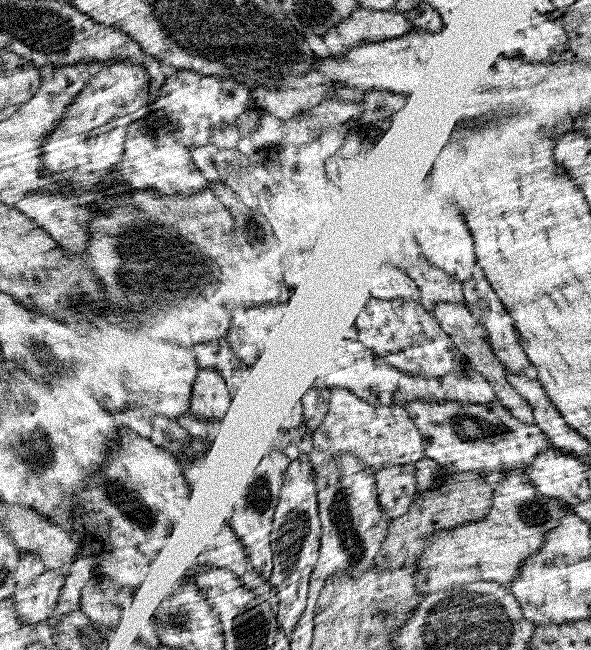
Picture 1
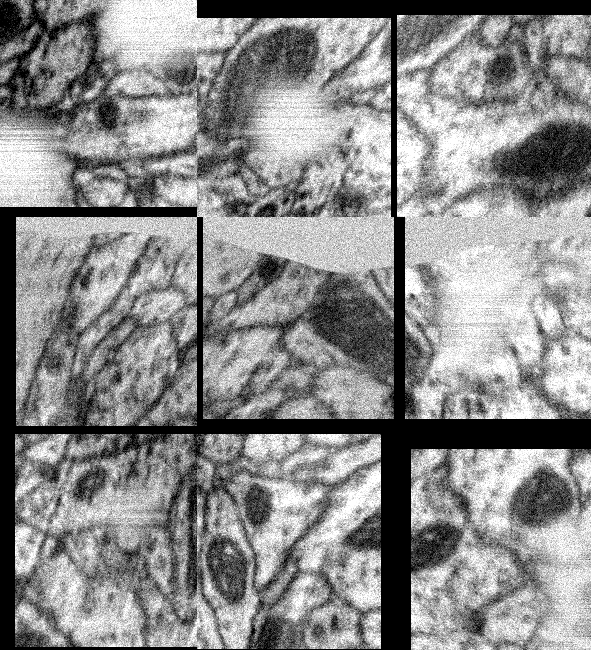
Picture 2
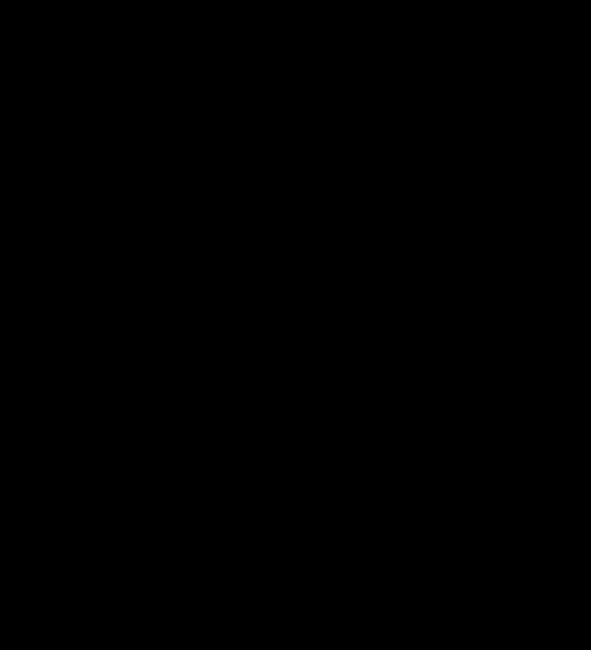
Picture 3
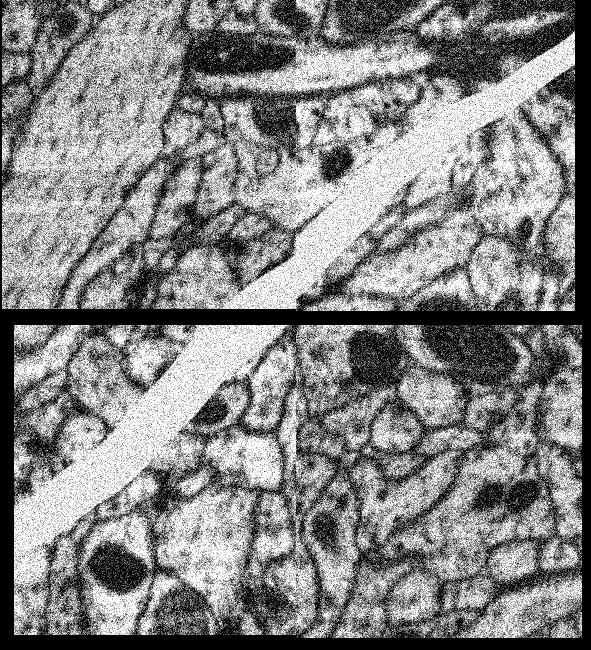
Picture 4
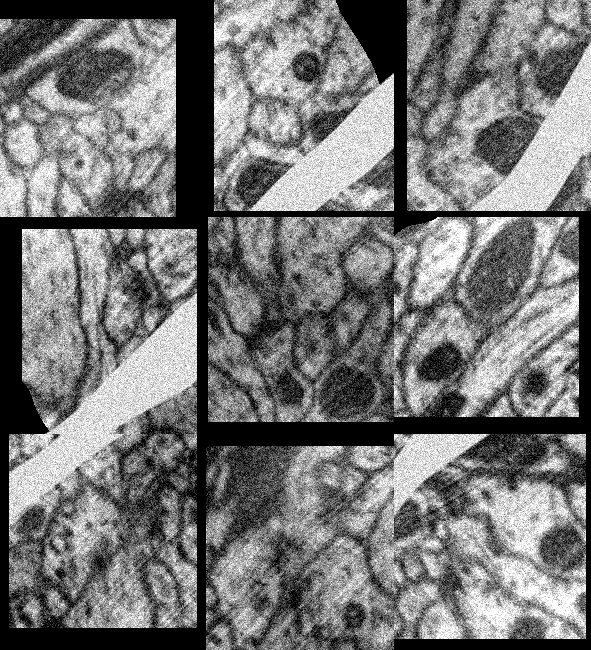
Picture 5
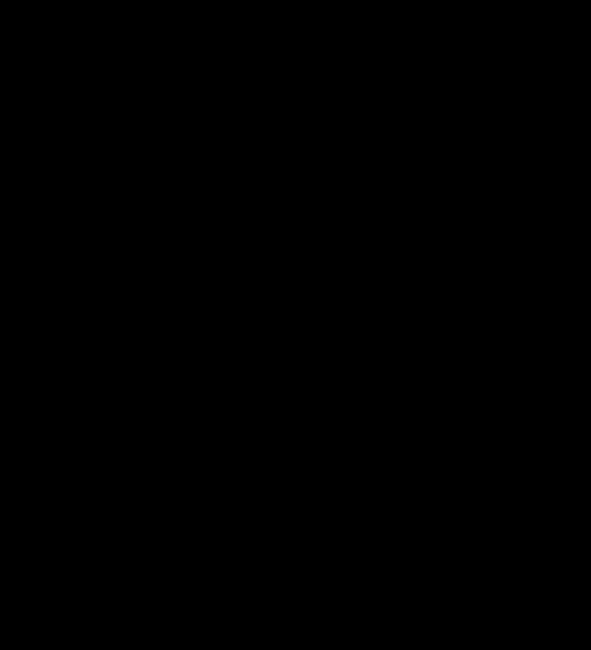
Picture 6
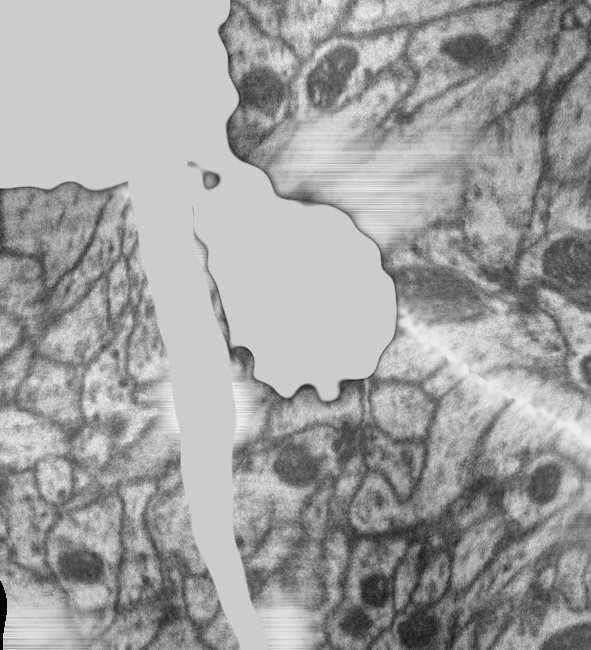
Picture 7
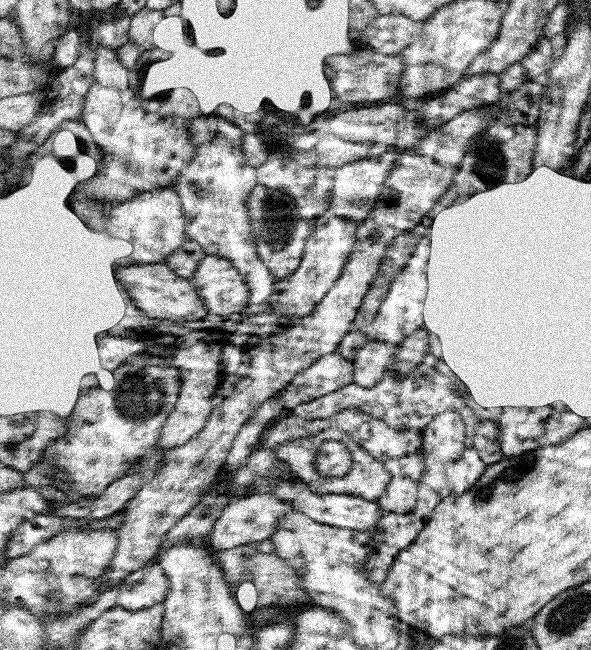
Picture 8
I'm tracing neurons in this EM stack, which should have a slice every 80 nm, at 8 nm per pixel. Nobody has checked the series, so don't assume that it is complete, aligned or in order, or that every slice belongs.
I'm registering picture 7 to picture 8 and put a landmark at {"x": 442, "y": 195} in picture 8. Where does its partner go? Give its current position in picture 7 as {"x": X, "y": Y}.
{"x": 429, "y": 104}

